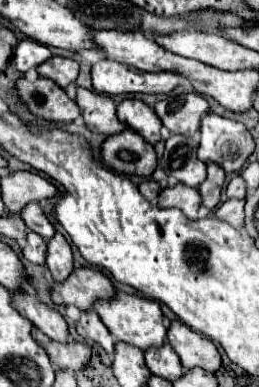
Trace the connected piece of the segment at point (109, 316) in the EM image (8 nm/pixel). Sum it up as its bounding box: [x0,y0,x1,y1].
[93,294,167,352]

